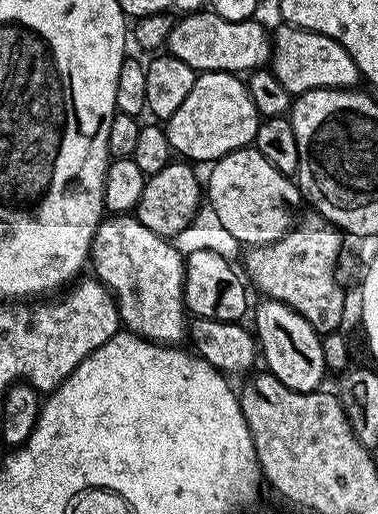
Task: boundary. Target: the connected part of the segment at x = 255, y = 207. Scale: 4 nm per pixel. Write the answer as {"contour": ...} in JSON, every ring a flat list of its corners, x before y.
{"contour":[[252,146,244,147,242,151,232,151,216,160,208,171,208,206,209,203,213,206,214,217,231,238,249,247,264,247,293,230,298,218,297,206,302,206,303,196,297,190,296,182,290,176,279,173,279,169,275,169,263,153]]}

